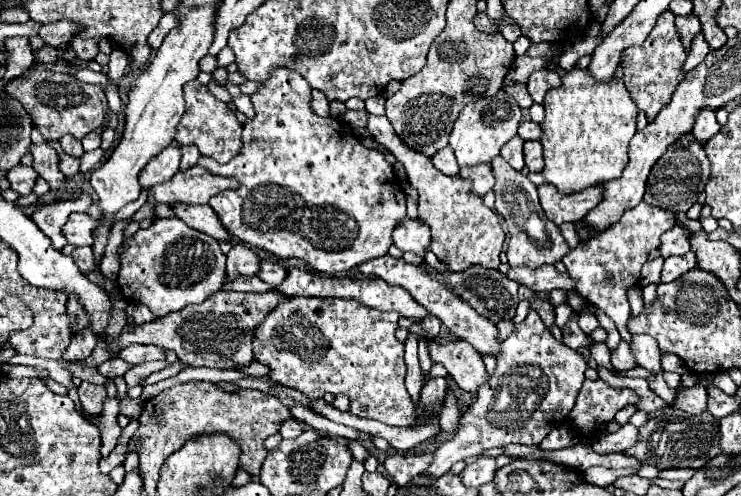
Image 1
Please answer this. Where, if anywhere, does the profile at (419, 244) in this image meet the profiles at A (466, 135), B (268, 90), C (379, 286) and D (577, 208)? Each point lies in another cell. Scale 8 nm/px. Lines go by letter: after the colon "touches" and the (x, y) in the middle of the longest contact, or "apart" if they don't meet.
A: apart
B: touches (395, 228)
C: apart
D: apart

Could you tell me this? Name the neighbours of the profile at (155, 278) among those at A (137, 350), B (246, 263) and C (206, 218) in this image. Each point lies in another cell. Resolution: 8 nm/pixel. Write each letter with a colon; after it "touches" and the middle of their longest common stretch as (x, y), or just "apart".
A: apart
B: touches (225, 265)
C: touches (197, 229)

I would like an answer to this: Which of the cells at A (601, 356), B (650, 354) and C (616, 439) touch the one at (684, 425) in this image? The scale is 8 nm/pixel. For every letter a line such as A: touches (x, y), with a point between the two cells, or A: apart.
A: apart
B: apart
C: touches (635, 442)

